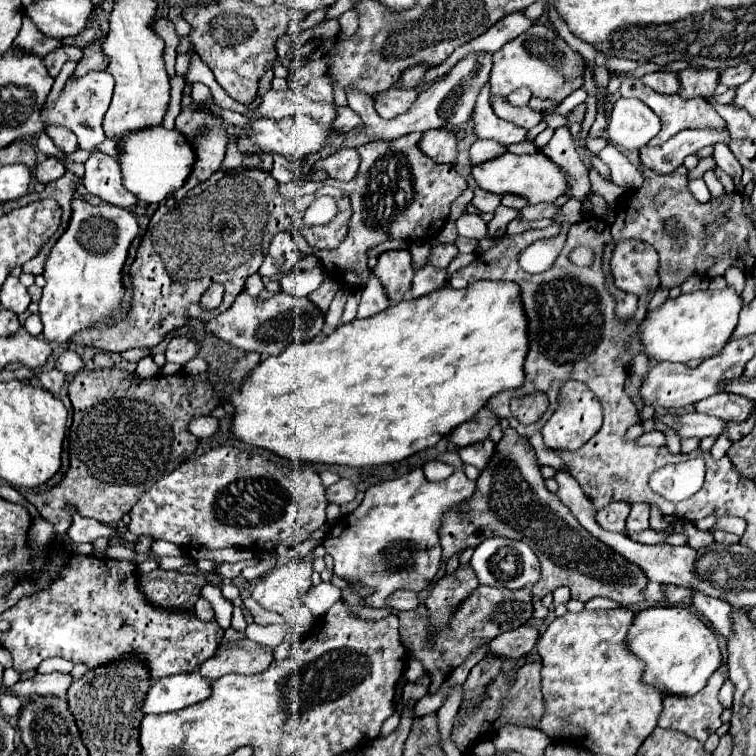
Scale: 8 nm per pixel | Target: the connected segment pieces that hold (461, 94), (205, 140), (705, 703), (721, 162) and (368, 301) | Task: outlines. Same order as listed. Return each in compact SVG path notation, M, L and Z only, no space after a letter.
M470 52L470 56L458 60L458 64L454 64L454 68L450 68L450 72L442 80L436 80L436 84L430 84L424 92L420 92L412 108L406 114L398 116L396 120L380 118L374 110L372 96L360 92L354 86L346 88L346 98L348 98L348 106L362 116L368 134L376 136L378 140L394 140L410 132L426 132L440 126L460 126L468 122L480 90L488 82L490 70L492 70L492 56L486 56L486 52Z
M182 110L180 116L176 118L176 130L192 144L194 148L194 154L196 154L196 162L194 162L194 168L186 180L186 184L174 194L176 200L180 202L188 190L192 190L196 184L200 182L206 182L220 166L222 166L222 160L226 156L226 142L228 142L228 124L218 118L214 112L210 110Z
M714 672L708 684L694 696L674 696L664 698L664 710L660 714L660 728L672 728L692 736L700 742L706 742L710 732L716 732L722 726L720 714L724 706L718 700L718 690L724 684L724 676Z
M714 144L714 160L716 160L716 166L720 166L724 172L728 172L734 180L734 184L740 182L740 176L742 176L742 166L738 164L736 156L730 152L730 148L726 144Z
M370 276L364 292L362 292L362 298L360 298L360 304L358 304L358 316L356 318L370 318L382 310L388 308L388 298L386 298L386 292L382 288L382 284L378 282L376 276Z

